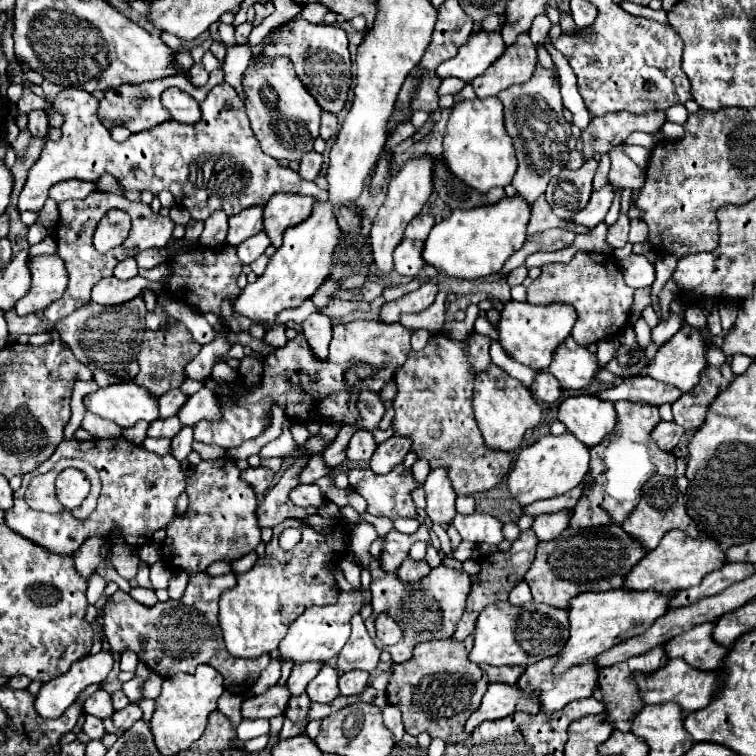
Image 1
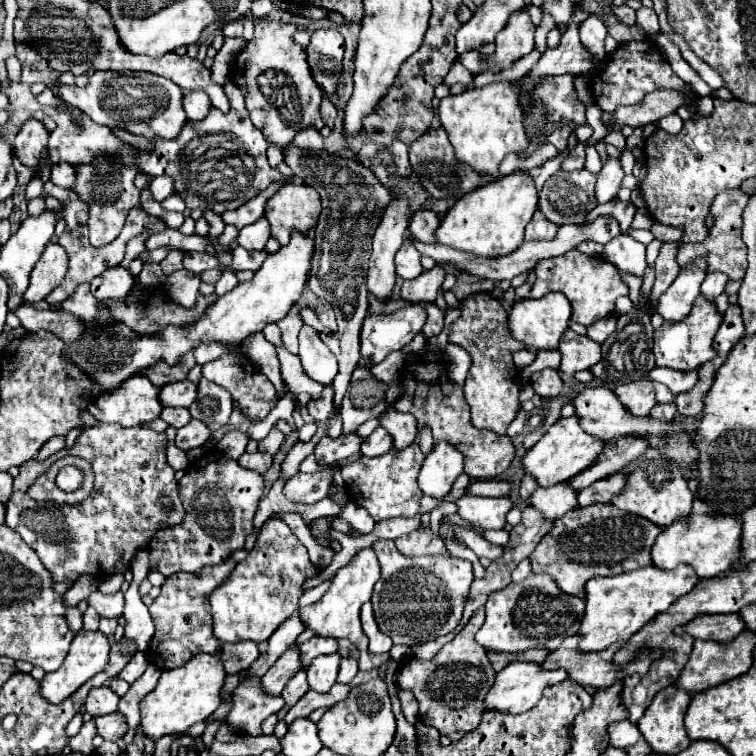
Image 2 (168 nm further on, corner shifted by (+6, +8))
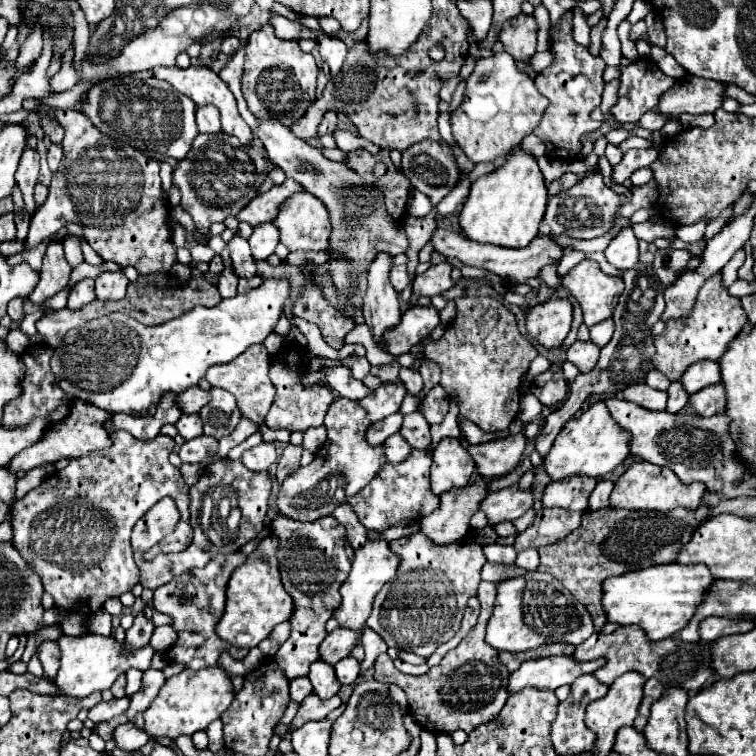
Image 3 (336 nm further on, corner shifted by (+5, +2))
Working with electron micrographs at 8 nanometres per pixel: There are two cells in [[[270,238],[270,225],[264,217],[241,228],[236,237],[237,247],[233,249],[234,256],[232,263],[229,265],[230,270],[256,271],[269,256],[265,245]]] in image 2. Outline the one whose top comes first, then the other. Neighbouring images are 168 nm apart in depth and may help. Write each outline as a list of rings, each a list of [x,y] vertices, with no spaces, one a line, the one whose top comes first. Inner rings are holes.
[[[263,217],[241,228],[235,242],[242,248],[246,248],[246,250],[263,250],[265,249],[266,241],[270,238],[270,225]]]
[[[237,245],[233,250],[234,256],[232,263],[229,265],[230,270],[233,271],[256,271],[259,266],[262,266],[266,257],[269,256],[269,252],[266,252],[266,249],[253,251]]]

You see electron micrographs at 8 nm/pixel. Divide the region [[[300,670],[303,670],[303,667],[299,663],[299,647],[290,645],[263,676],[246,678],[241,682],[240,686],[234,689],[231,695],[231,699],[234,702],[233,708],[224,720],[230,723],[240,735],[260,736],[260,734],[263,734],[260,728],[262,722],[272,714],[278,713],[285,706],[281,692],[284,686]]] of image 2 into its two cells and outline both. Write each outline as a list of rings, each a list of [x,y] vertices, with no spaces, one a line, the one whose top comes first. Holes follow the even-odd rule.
[[[290,645],[273,666],[260,677],[262,693],[275,697],[281,695],[284,686],[300,670],[303,670],[303,667],[299,663],[299,647]]]
[[[260,677],[244,679],[234,689],[231,699],[233,708],[224,719],[240,735],[260,736],[260,725],[272,714],[278,713],[285,706],[282,696],[267,696],[262,693]]]

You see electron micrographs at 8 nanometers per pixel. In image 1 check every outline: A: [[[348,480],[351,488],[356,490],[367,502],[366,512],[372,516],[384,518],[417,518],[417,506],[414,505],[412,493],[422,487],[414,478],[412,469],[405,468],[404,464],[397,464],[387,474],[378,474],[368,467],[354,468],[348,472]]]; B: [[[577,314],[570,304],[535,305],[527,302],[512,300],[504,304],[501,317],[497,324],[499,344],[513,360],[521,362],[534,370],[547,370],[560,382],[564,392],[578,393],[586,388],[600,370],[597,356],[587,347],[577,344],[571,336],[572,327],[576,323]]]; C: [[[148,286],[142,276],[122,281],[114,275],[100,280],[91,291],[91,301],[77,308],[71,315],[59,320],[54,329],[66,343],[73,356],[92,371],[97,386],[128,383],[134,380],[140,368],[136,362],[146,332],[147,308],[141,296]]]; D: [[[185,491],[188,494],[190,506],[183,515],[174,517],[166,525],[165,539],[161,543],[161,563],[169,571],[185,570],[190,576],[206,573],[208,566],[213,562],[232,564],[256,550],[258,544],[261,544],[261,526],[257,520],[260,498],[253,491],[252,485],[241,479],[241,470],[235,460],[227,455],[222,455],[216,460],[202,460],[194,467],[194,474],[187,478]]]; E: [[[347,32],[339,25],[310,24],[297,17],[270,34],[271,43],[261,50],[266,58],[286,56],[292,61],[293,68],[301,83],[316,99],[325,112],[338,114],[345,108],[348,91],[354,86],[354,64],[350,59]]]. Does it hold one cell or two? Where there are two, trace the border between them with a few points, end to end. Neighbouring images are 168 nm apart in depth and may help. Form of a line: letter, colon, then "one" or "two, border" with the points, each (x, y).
A: one
B: two, border (570, 336), (552, 353), (552, 359), (547, 369)
C: two, border (140, 295), (138, 294), (124, 303), (117, 303), (113, 306), (104, 306), (91, 302)
D: one
E: one

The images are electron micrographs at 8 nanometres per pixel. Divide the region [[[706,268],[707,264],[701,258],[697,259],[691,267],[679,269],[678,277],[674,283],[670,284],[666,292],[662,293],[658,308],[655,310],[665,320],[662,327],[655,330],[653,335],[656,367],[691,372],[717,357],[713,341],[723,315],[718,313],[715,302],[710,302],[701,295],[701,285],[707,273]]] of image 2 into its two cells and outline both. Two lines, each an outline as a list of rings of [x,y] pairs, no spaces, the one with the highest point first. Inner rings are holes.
[[[697,259],[691,267],[679,269],[678,277],[659,299],[657,314],[667,322],[678,322],[688,316],[694,300],[701,295],[701,285],[706,276],[707,264]]]
[[[697,296],[686,318],[678,322],[664,321],[662,327],[654,331],[653,353],[656,367],[691,372],[709,360],[714,360],[717,352],[714,351],[713,341],[722,319],[723,315],[718,313],[715,302],[710,302],[705,296]]]

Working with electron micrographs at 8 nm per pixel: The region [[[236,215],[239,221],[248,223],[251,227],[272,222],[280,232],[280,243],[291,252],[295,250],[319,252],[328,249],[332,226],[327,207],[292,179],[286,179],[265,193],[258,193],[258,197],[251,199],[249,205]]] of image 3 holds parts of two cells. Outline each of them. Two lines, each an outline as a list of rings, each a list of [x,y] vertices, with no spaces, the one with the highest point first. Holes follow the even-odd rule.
[[[286,179],[279,186],[273,186],[265,193],[251,199],[249,205],[238,212],[237,219],[251,227],[272,222],[282,210],[283,204],[291,195],[304,191],[303,186],[292,179]]]
[[[302,191],[293,194],[285,201],[282,210],[272,220],[272,224],[280,232],[280,243],[283,243],[289,251],[327,251],[332,226],[328,217],[328,210],[325,204],[309,192]]]

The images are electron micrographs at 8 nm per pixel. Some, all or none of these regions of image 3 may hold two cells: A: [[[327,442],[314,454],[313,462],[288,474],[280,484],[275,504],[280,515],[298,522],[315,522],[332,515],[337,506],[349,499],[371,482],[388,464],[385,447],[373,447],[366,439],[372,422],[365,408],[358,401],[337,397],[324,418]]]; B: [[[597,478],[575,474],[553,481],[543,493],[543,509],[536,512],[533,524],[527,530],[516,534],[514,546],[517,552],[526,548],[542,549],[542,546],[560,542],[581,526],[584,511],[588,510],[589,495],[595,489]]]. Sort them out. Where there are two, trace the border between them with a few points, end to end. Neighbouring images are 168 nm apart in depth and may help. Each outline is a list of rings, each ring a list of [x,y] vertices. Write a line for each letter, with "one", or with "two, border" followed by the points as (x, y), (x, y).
A: one
B: two, border (543, 507), (561, 506), (567, 509), (583, 511)

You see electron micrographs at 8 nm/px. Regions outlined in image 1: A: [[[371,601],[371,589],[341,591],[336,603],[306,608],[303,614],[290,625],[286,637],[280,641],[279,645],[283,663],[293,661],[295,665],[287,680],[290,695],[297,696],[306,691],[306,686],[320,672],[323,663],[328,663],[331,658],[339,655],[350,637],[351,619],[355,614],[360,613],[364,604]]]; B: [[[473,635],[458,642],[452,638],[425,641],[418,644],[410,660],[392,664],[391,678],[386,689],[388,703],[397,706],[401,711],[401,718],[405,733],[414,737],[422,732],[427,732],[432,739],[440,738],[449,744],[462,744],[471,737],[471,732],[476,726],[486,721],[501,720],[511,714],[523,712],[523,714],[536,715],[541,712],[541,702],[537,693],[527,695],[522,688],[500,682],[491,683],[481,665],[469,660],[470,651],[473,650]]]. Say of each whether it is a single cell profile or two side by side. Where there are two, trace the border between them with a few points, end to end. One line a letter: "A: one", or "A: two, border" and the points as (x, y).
A: two, border (322, 663), (313, 661), (297, 663), (295, 665)
B: two, border (490, 682), (480, 704), (465, 722), (464, 729), (470, 733)

